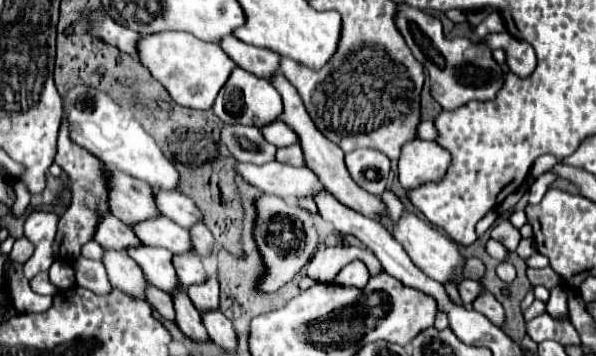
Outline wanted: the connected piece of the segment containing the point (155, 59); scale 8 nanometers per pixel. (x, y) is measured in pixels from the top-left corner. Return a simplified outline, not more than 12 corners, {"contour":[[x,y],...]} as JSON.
{"contour":[[141,34],[139,62],[173,102],[209,110],[235,68],[219,44]]}

